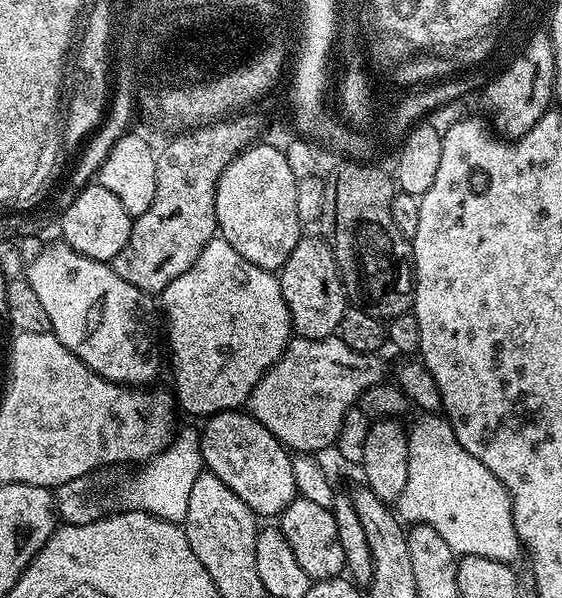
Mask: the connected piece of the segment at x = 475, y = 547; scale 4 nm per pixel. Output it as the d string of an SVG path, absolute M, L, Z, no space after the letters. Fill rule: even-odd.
M423 414L415 425L410 425L407 434L409 446L409 478L405 478L405 490L401 490L397 501L397 515L408 525L428 524L449 542L449 546L460 557L480 556L511 564L514 556L521 552L519 535L515 529L511 499L505 487L457 438L451 423L439 414Z

